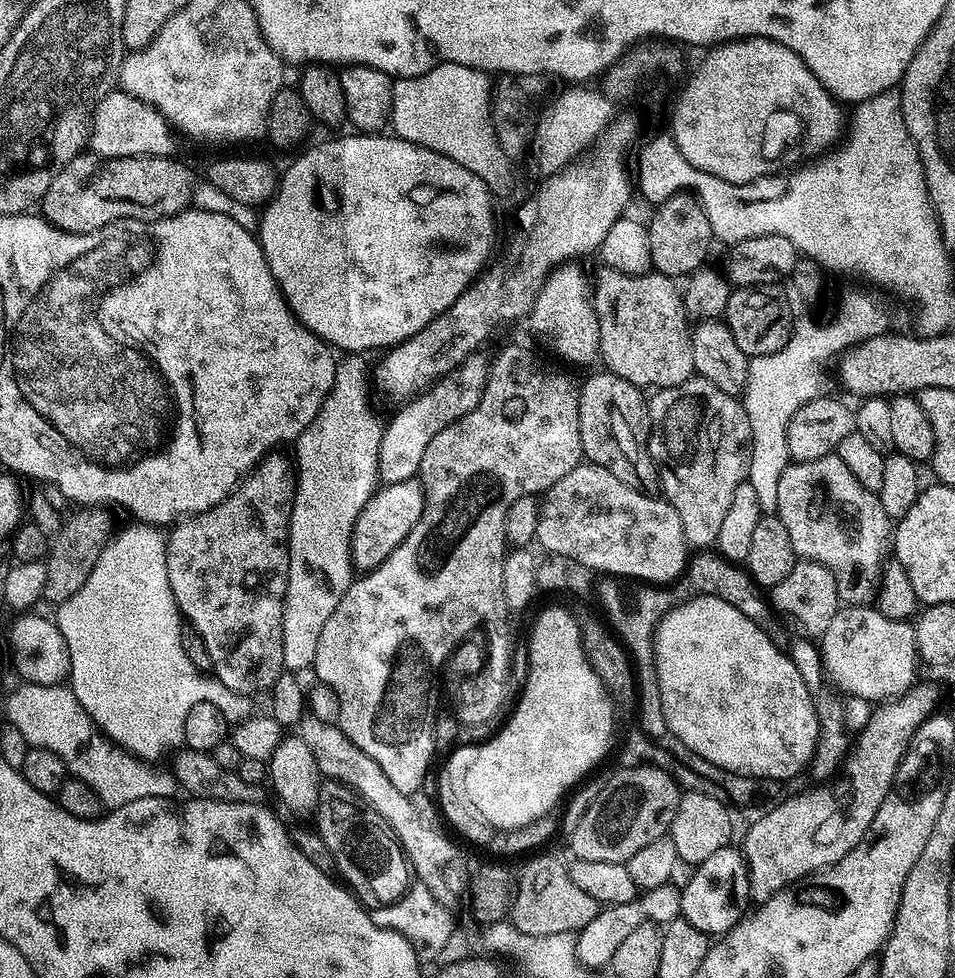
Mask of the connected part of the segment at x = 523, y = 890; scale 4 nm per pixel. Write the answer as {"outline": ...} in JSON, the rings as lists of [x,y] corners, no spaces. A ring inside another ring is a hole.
{"outline":[[[536,854],[527,861],[528,865],[521,870],[514,884],[510,923],[526,935],[566,935],[578,934],[599,914],[602,905],[586,890],[578,890],[562,870],[562,864],[552,856]]]}

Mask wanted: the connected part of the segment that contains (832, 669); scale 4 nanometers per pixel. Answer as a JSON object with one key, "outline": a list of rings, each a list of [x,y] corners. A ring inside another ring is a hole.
{"outline":[[[841,606],[834,614],[834,618],[830,618],[830,626],[826,626],[823,636],[819,637],[818,647],[820,657],[824,659],[827,679],[841,693],[849,692],[850,695],[857,696],[860,700],[876,700],[875,702],[894,700],[917,683],[916,629],[907,620],[886,618],[886,614],[882,614],[879,607],[853,608]]]}

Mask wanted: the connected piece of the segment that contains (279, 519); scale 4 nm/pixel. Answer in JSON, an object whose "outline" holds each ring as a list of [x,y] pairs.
{"outline":[[[273,450],[244,477],[242,483],[235,490],[228,493],[228,497],[205,512],[195,513],[181,519],[166,536],[166,574],[170,578],[170,590],[174,594],[176,604],[180,607],[181,617],[199,634],[206,650],[210,650],[211,671],[216,679],[222,682],[231,692],[239,696],[255,697],[256,692],[267,693],[275,689],[276,680],[286,671],[282,658],[282,622],[284,621],[284,595],[288,581],[288,527],[292,517],[292,503],[296,497],[297,469],[293,461],[283,456],[283,451]]]}

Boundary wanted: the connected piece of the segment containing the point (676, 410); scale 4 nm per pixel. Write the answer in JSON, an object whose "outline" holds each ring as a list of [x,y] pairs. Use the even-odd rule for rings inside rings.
{"outline":[[[699,378],[653,391],[647,406],[650,421],[648,453],[652,455],[656,472],[660,475],[663,499],[672,504],[674,510],[678,510],[685,541],[696,550],[711,549],[718,538],[718,530],[722,526],[734,490],[743,480],[748,479],[752,453],[750,418],[737,397],[726,394],[718,390],[718,386]]]}

